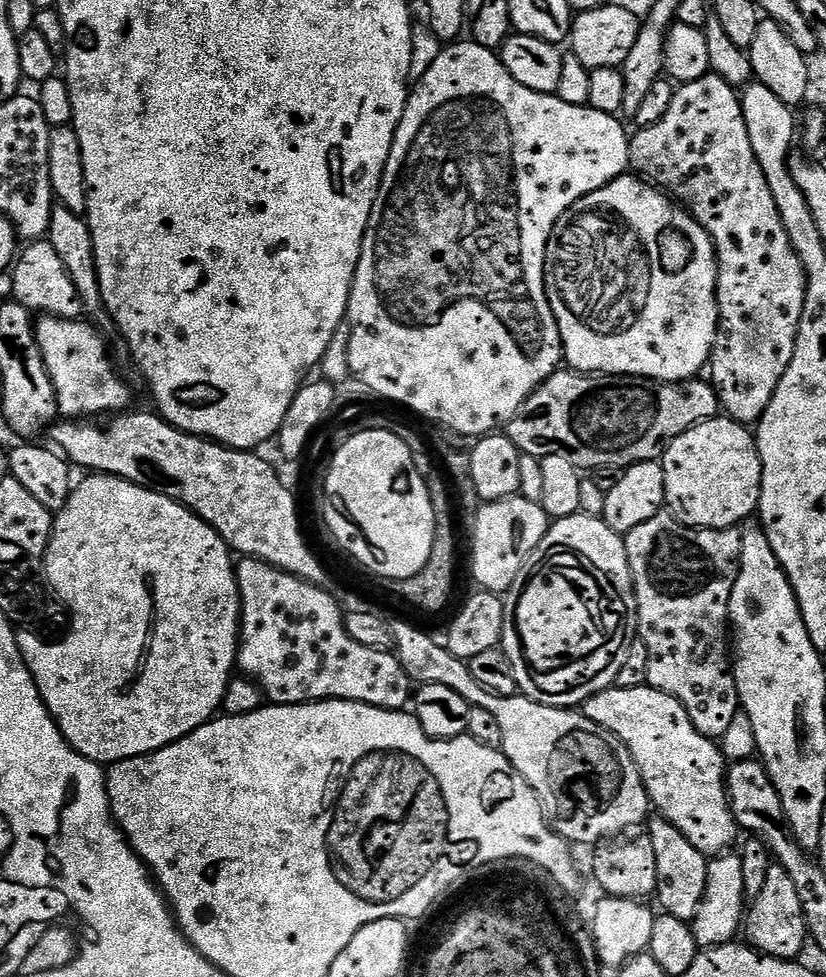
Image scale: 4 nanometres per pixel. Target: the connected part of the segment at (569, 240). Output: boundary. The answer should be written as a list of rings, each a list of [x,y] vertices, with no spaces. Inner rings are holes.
[[[622,175],[594,190],[594,194],[584,196],[556,223],[544,259],[544,289],[564,343],[564,360],[571,371],[601,376],[641,376],[643,380],[679,384],[697,379],[703,373],[700,371],[703,368],[705,371],[712,359],[712,347],[716,345],[720,330],[720,307],[716,301],[716,248],[704,227],[679,203],[673,202],[661,189],[635,175]]]

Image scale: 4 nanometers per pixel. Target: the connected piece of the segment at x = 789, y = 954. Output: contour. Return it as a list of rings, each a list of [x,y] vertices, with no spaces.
[[[773,863],[763,883],[762,892],[751,901],[746,912],[746,932],[748,928],[747,943],[755,948],[757,952],[763,952],[766,956],[773,956],[775,960],[795,961],[804,952],[804,943],[809,943],[808,923],[802,910],[802,898],[798,898],[798,890],[794,887],[794,881],[790,874],[781,864]]]

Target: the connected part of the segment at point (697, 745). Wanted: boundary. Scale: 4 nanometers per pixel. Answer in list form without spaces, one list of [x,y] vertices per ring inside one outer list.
[[[615,686],[602,690],[598,694],[594,694],[588,701],[582,705],[582,711],[586,718],[590,718],[590,722],[594,722],[598,726],[602,726],[606,730],[610,730],[610,734],[614,734],[622,741],[630,750],[630,754],[634,758],[634,762],[640,771],[640,777],[644,780],[644,788],[648,791],[648,798],[653,809],[656,808],[663,819],[670,821],[678,830],[682,830],[682,834],[686,834],[686,838],[695,848],[697,848],[703,856],[709,858],[717,857],[723,853],[727,853],[732,843],[736,840],[736,832],[738,833],[738,825],[732,806],[728,803],[728,781],[726,779],[726,761],[724,753],[717,741],[710,736],[703,736],[694,726],[694,722],[690,722],[690,714],[686,714],[686,710],[682,707],[673,696],[665,692],[659,692],[656,688],[647,686],[642,688],[617,688]]]

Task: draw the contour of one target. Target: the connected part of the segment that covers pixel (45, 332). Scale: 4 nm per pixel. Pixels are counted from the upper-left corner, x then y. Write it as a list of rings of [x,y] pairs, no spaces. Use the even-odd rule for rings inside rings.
[[[41,315],[35,321],[36,341],[56,391],[59,415],[64,418],[100,418],[105,414],[123,413],[131,405],[128,403],[132,400],[132,392],[127,382],[112,369],[108,348],[100,337],[103,335],[91,323],[83,322],[80,318],[64,319],[52,315]]]

